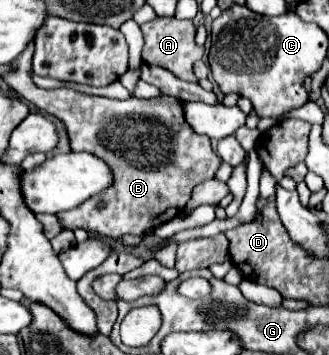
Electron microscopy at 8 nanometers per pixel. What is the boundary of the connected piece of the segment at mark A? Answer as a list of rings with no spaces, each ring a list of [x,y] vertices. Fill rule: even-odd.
[[[155,18],[141,26],[145,46],[143,46],[143,62],[151,66],[161,66],[173,72],[177,78],[187,82],[197,82],[197,76],[193,74],[193,64],[203,58],[203,46],[195,42],[195,24],[193,20],[177,20],[177,18]]]

